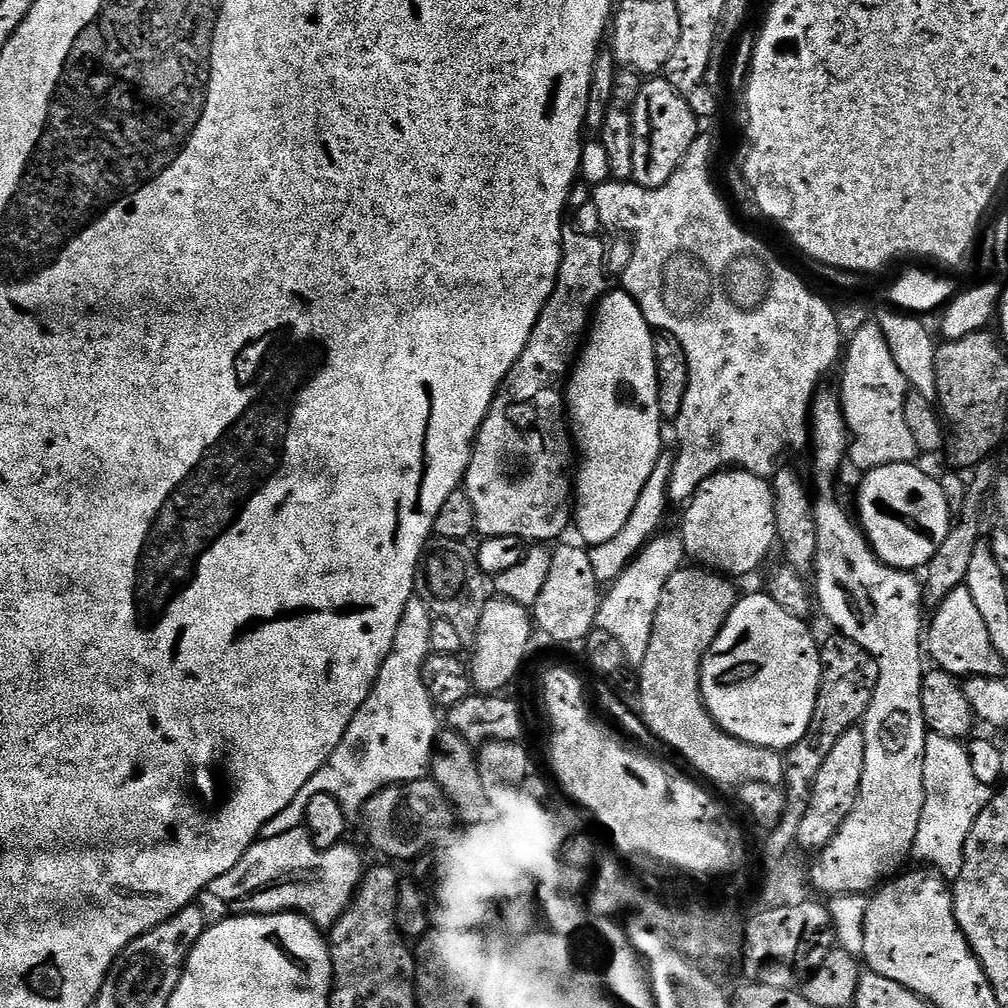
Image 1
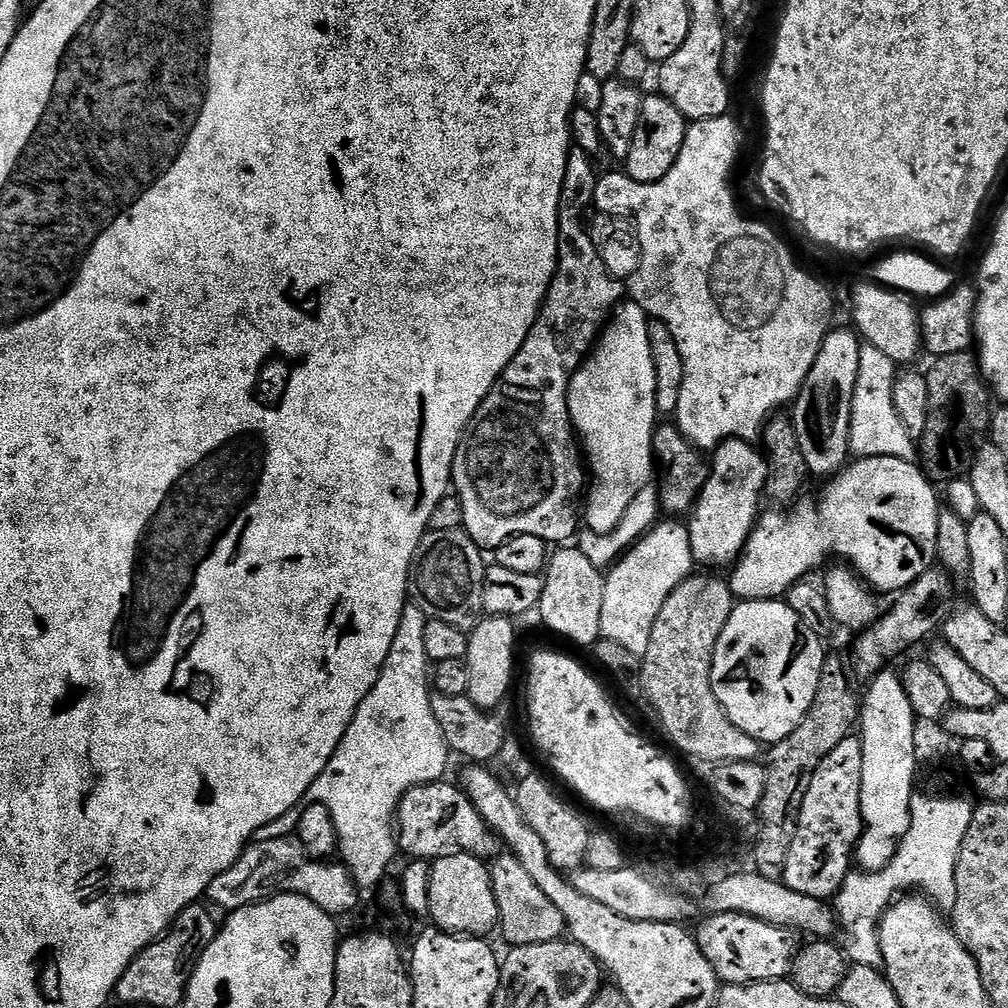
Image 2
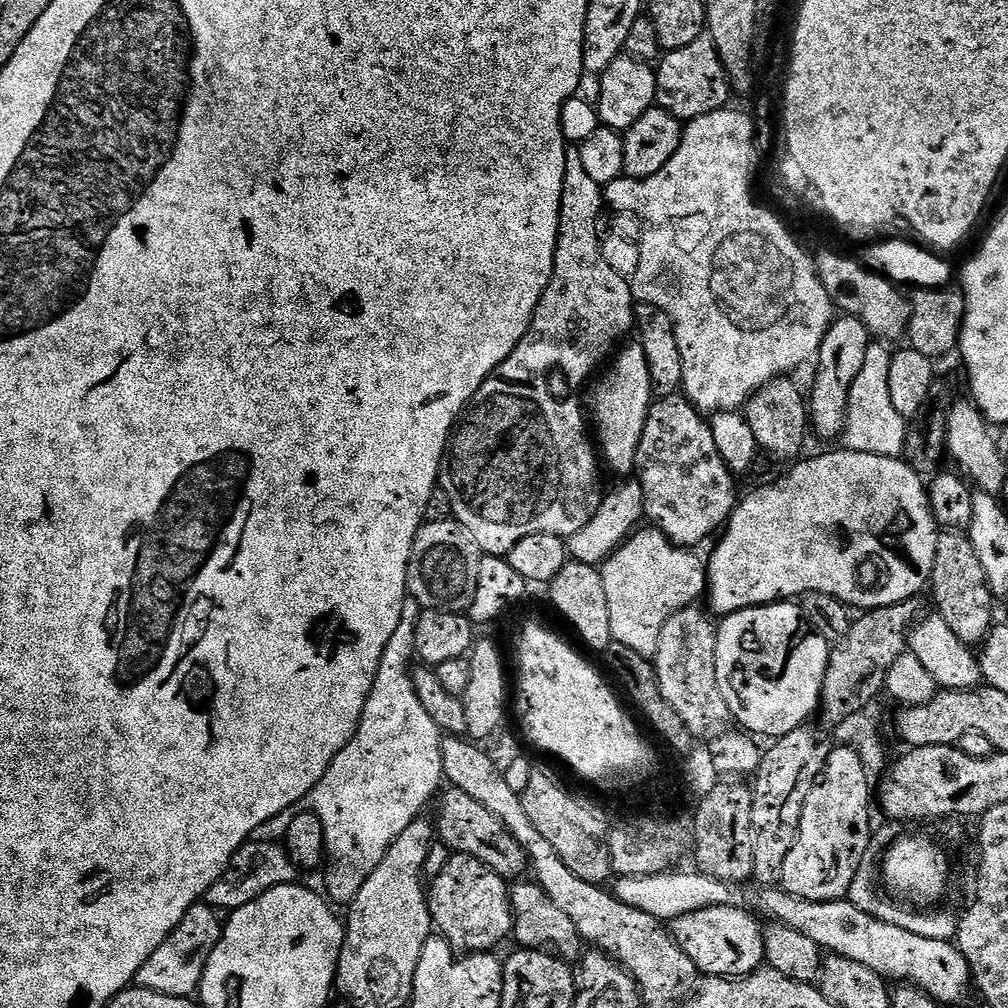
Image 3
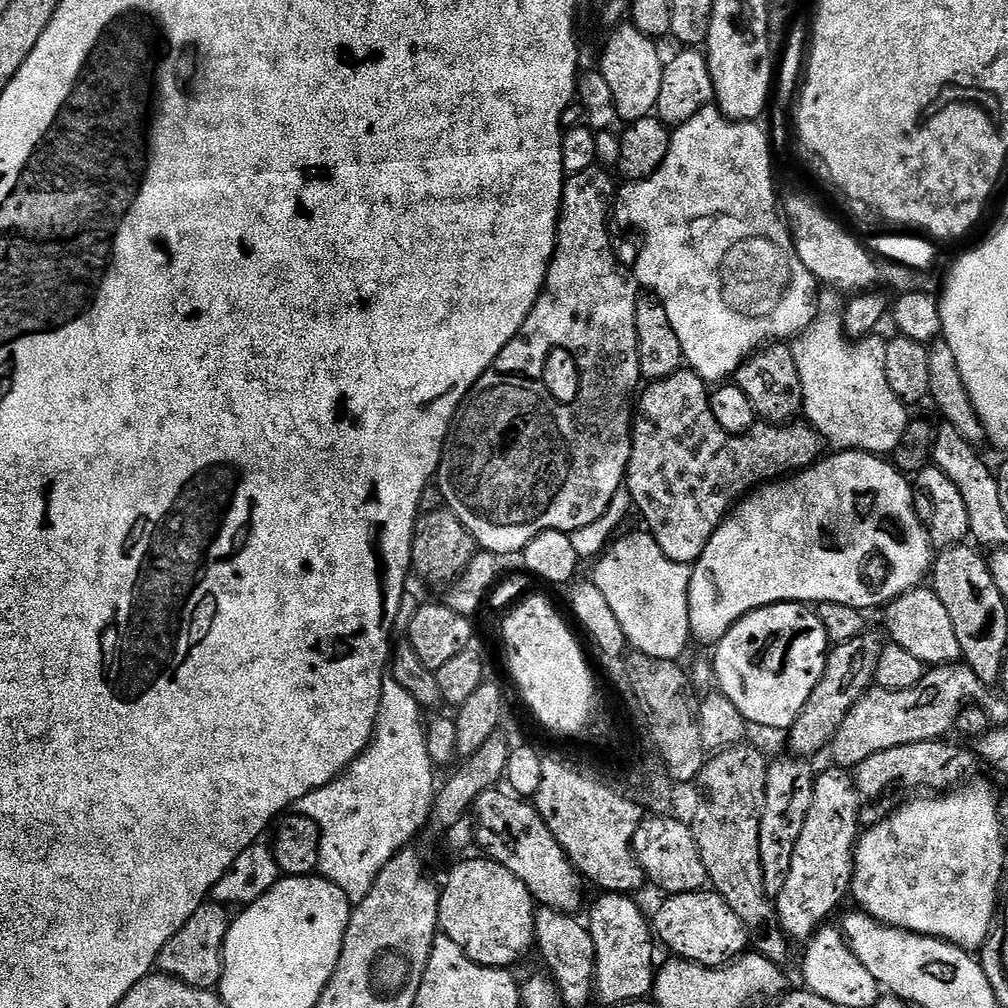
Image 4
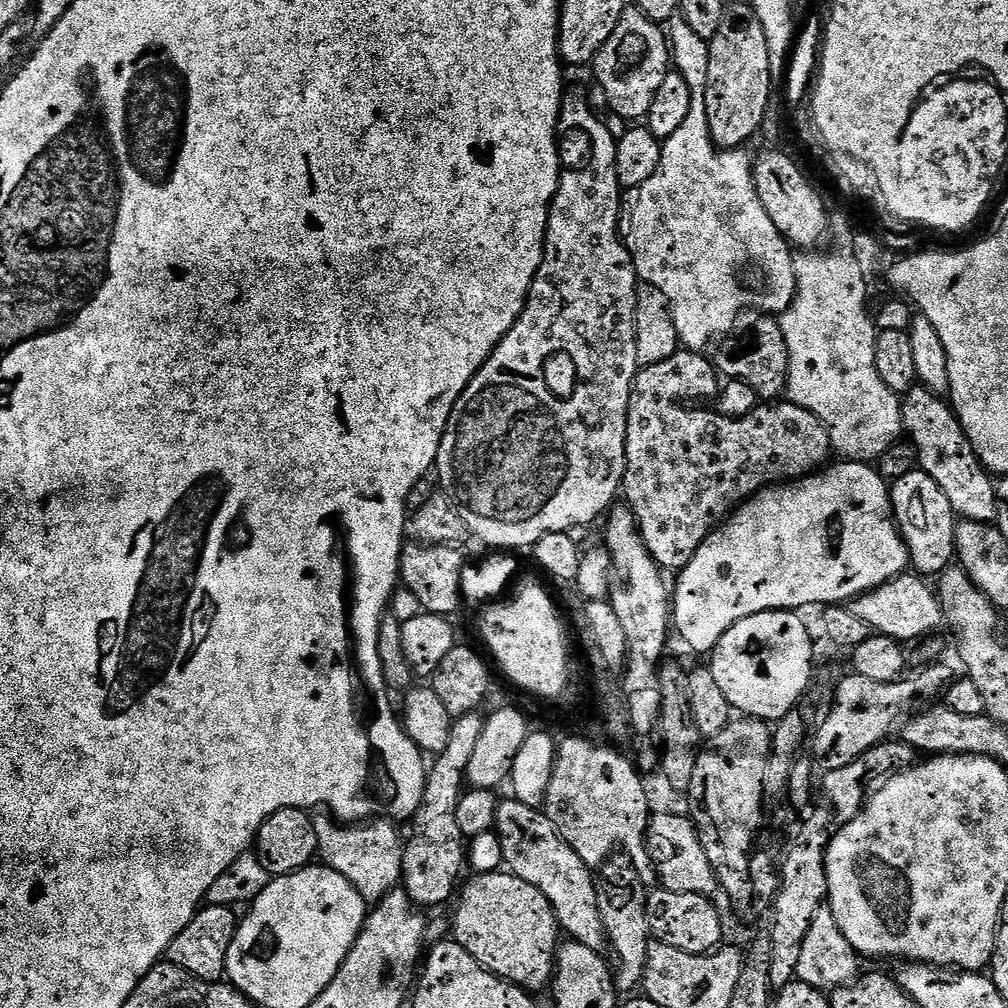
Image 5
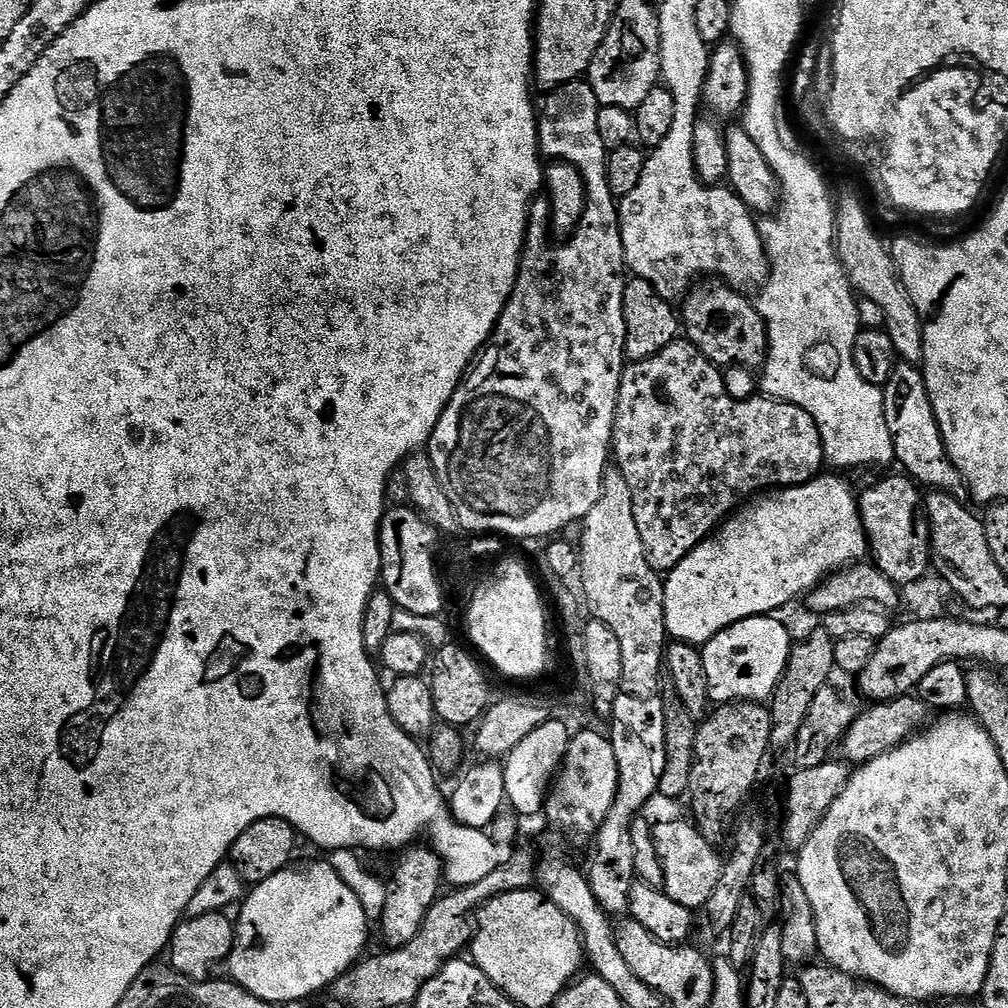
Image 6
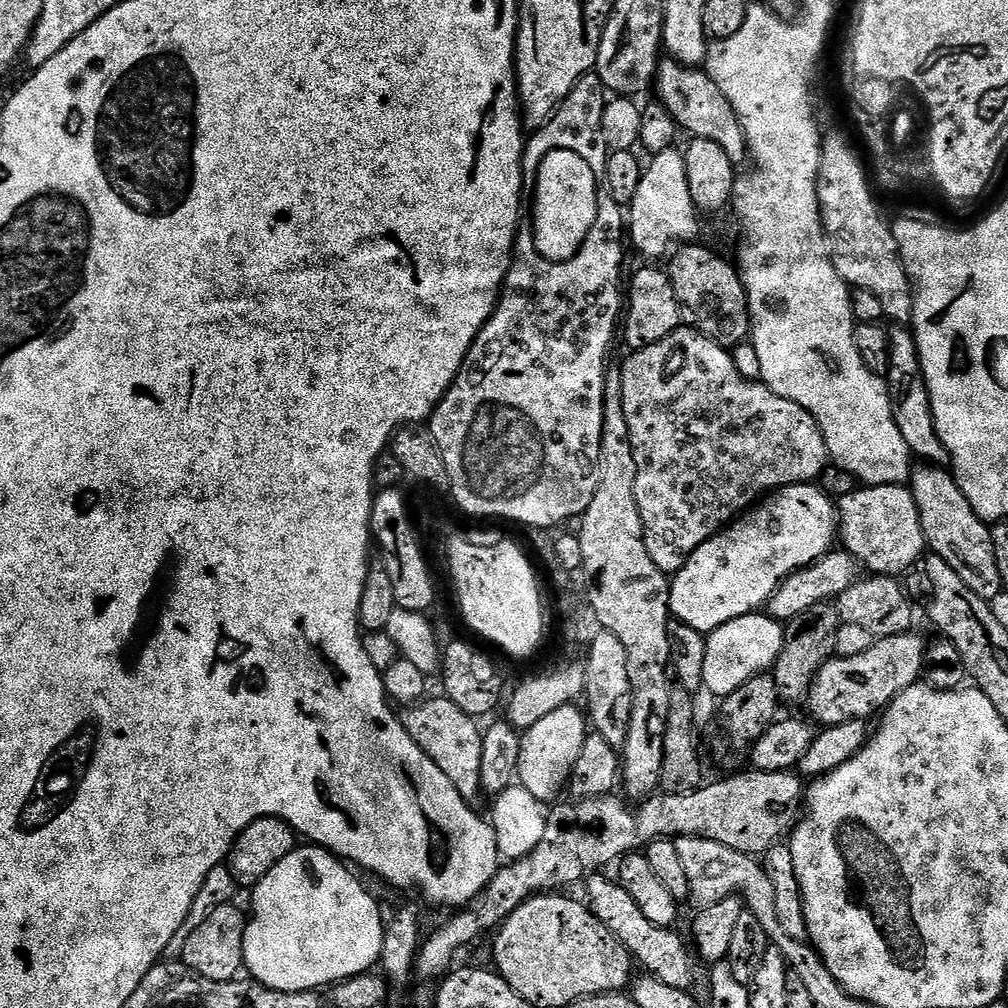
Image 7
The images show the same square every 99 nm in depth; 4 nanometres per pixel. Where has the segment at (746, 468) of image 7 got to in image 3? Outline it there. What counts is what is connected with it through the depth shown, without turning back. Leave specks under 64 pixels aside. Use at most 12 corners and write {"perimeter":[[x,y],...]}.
{"perimeter":[[680,394],[648,409],[634,476],[679,548],[715,537],[737,477]]}

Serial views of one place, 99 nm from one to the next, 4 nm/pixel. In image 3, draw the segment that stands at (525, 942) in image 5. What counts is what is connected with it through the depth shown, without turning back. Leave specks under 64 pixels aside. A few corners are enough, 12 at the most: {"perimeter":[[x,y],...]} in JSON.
{"perimeter":[[454,854],[431,877],[435,931],[460,954],[513,935],[509,885]]}

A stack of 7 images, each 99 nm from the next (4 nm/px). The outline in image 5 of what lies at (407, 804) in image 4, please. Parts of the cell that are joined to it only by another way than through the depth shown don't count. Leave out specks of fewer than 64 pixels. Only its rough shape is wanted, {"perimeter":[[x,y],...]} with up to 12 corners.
{"perimeter":[[312,816],[327,867],[378,902],[401,883],[393,821]]}

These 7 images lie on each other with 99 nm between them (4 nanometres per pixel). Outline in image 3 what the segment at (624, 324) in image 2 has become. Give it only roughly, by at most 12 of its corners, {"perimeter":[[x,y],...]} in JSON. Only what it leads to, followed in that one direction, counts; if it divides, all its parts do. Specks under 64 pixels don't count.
{"perimeter":[[640,343],[621,347],[593,388],[603,463],[628,478],[654,403]]}

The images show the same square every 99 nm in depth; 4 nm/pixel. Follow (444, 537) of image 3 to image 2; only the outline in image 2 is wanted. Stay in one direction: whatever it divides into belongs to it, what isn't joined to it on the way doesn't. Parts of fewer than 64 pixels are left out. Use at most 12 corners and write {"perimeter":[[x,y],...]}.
{"perimeter":[[463,527],[429,530],[409,597],[433,620],[480,623],[485,553]]}

